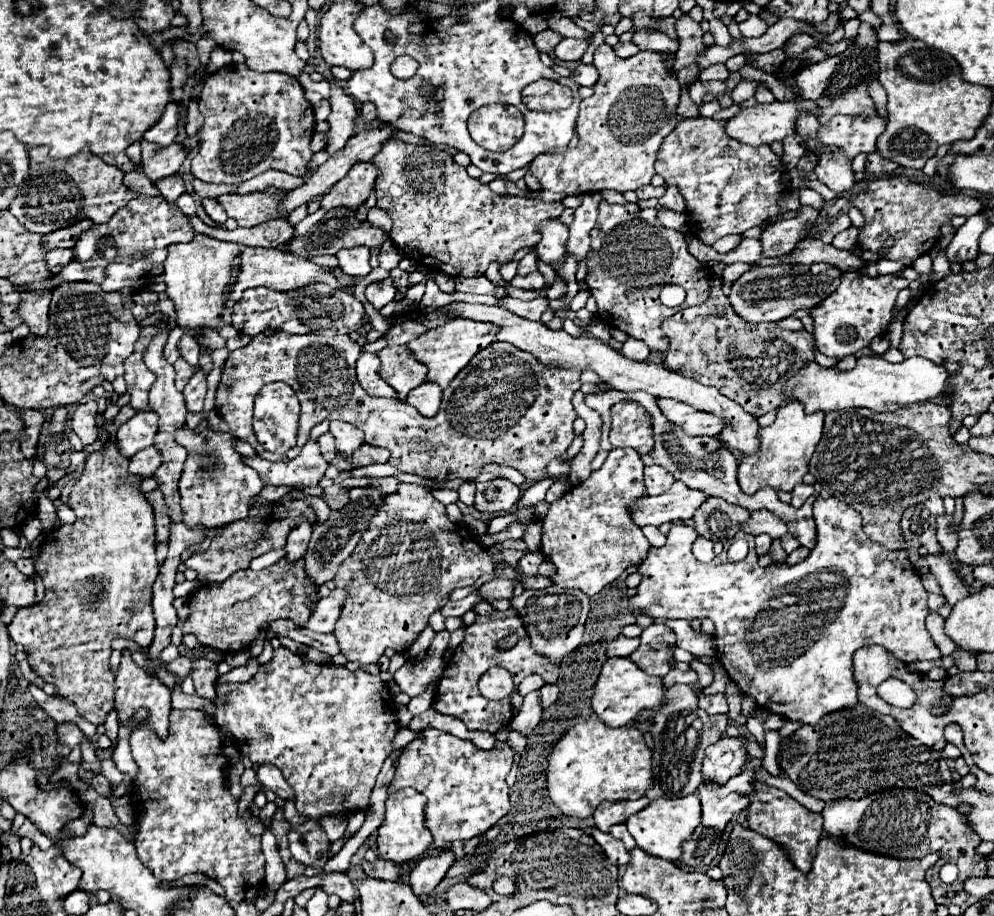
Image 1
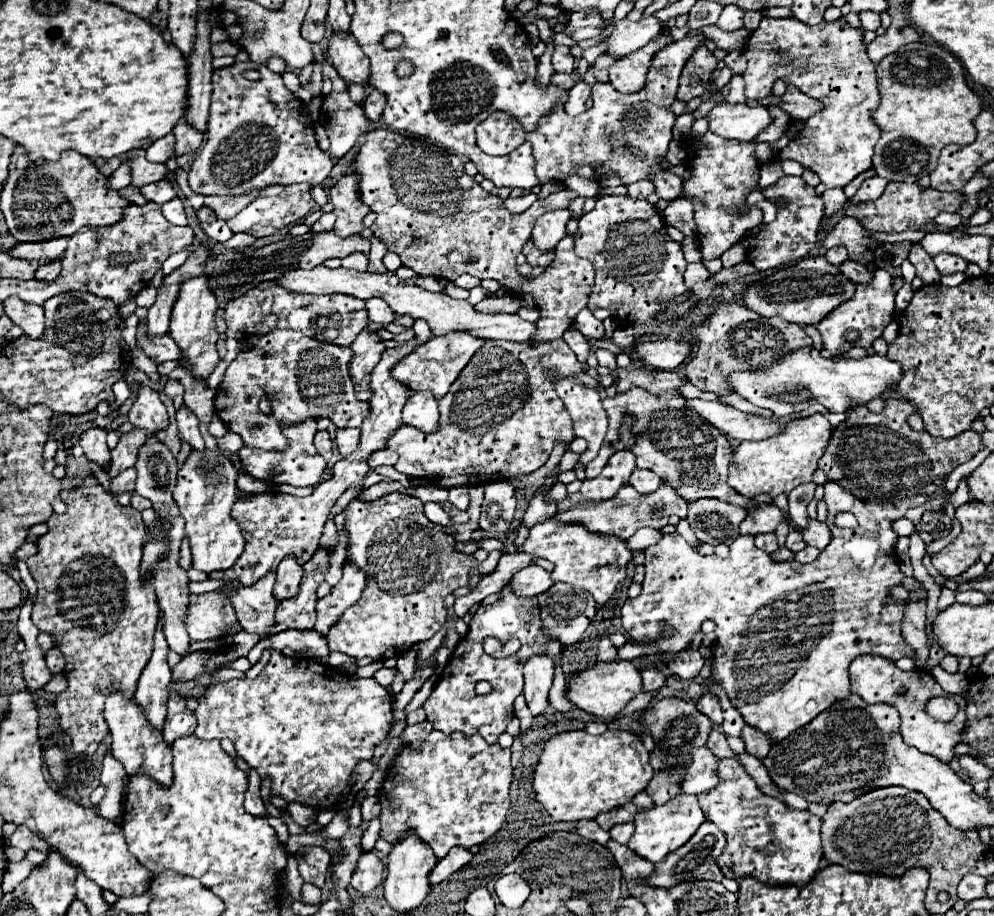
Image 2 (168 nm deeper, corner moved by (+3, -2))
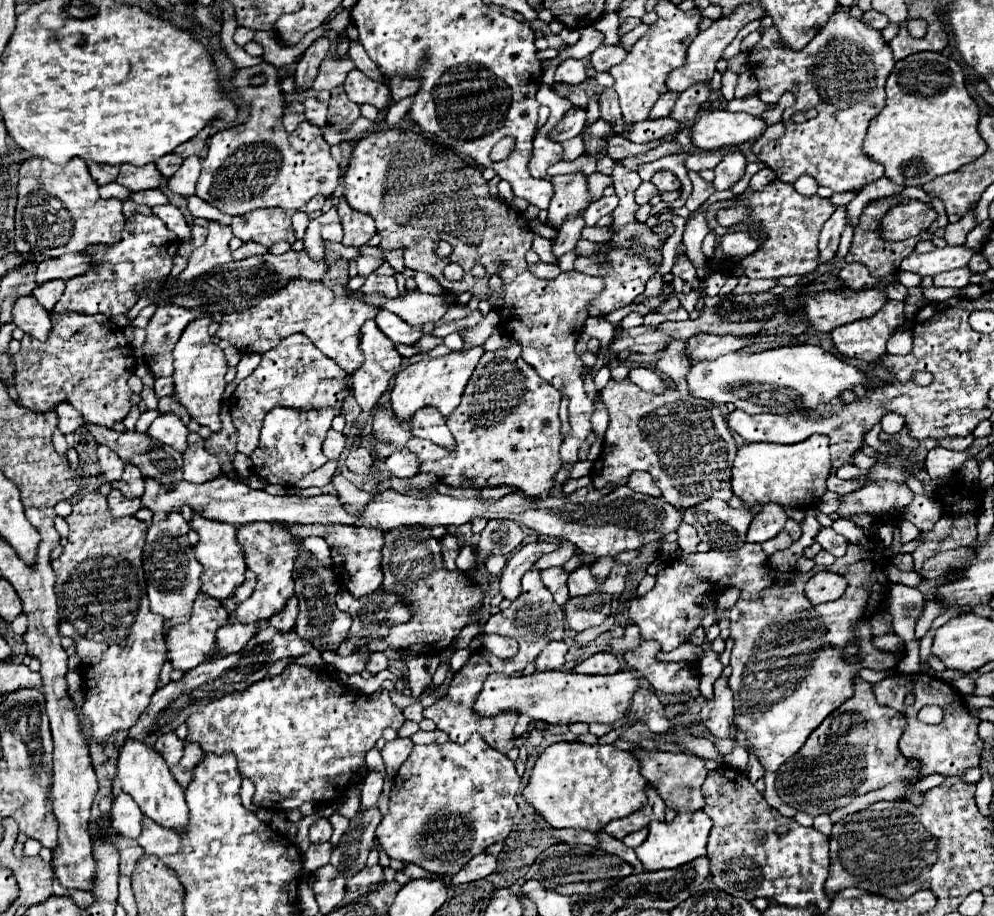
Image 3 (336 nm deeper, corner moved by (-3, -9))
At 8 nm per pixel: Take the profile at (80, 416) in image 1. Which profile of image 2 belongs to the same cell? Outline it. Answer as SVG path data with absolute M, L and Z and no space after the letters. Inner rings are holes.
M90 427L88 431L84 431L80 435L78 443L90 461L94 461L98 465L106 465L110 461L110 449L106 445L106 431L104 429Z

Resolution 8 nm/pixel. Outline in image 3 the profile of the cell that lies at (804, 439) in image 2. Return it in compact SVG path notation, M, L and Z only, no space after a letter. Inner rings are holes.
M810 436L800 444L744 444L732 466L732 492L746 508L776 502L780 506L814 506L824 496L830 476L828 436Z

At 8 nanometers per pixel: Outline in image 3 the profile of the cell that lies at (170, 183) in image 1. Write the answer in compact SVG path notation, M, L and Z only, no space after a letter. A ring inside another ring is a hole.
M156 188L156 190L142 190L142 192L132 192L130 200L134 200L136 204L146 204L146 206L158 206L158 204L166 204L168 198Z

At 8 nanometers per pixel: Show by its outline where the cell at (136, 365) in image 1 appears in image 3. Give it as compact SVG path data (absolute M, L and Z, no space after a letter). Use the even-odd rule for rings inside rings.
M160 414L148 430L148 436L152 436L154 440L158 440L162 444L172 446L180 454L184 452L184 448L188 448L186 446L188 434L190 434L190 430L180 422L180 418L176 414Z

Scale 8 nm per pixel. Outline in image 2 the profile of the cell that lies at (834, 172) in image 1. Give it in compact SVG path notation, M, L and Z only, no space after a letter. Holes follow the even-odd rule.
M834 187L834 189L826 189L826 191L822 193L822 201L824 201L824 207L826 207L824 215L830 217L832 213L840 211L848 199L846 199L846 195L844 195L844 191L842 191L840 187L838 187L838 189Z

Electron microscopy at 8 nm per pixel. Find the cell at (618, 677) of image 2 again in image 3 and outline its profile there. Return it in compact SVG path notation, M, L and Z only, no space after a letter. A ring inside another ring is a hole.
M494 672L486 678L474 708L480 716L496 716L502 712L528 714L536 722L546 724L574 724L574 722L616 722L622 720L634 692L638 690L638 680L630 672L616 672L612 676L582 676L574 672L534 672L530 676L506 676Z

